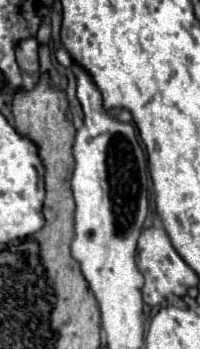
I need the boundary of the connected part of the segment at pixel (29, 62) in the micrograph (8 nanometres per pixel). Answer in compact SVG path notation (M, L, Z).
M36 39L22 41L16 49L16 59L18 59L18 65L24 73L28 73L28 75L38 73L40 61L38 61L38 43L36 43Z

